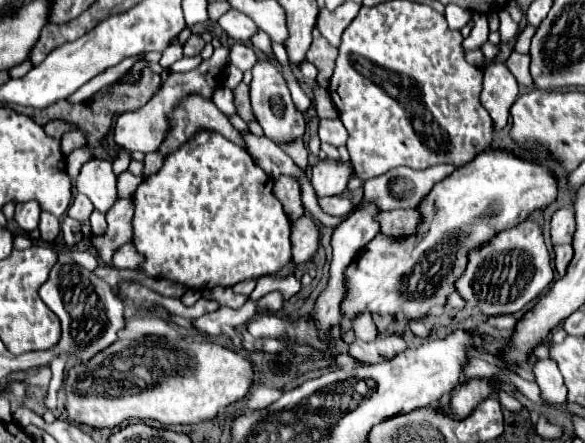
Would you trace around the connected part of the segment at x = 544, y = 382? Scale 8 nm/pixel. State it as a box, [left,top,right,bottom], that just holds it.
[534,359,566,405]

